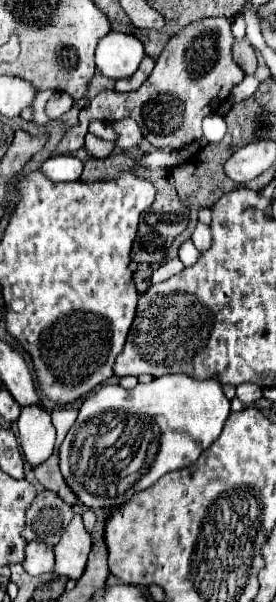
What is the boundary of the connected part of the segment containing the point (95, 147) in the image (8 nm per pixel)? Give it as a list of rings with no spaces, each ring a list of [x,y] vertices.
[[[88,133],[88,135],[86,135],[86,141],[84,141],[84,149],[88,151],[90,157],[104,159],[104,157],[108,157],[108,155],[114,151],[114,143],[102,141],[102,139],[98,139],[98,137],[94,137],[94,135]]]

